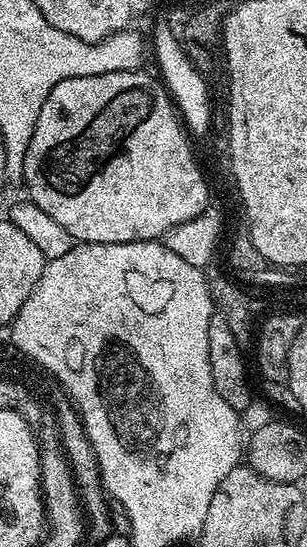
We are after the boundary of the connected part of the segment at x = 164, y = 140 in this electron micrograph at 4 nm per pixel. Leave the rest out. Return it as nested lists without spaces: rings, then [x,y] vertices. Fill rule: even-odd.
[[[145,69],[128,72],[104,72],[100,76],[76,76],[68,80],[60,80],[52,92],[48,92],[48,100],[44,100],[44,108],[40,108],[40,116],[36,116],[36,132],[32,132],[32,140],[28,144],[28,152],[24,156],[24,187],[34,202],[52,219],[56,220],[68,232],[75,243],[103,242],[104,244],[120,244],[121,242],[153,242],[161,239],[172,228],[192,220],[200,212],[206,199],[206,190],[202,190],[202,178],[198,178],[198,170],[194,170],[195,151],[190,151],[187,131],[180,121],[180,114],[171,101],[166,87],[153,74],[146,74]]]

